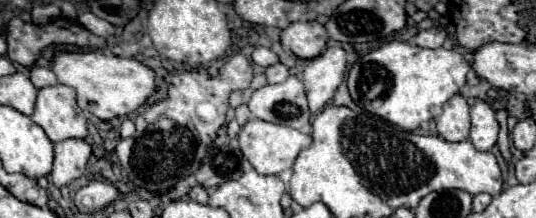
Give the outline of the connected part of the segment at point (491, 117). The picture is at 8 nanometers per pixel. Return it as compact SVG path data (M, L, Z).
M477 101L471 107L471 143L477 151L489 151L497 143L499 123L495 119L495 111L485 103Z

